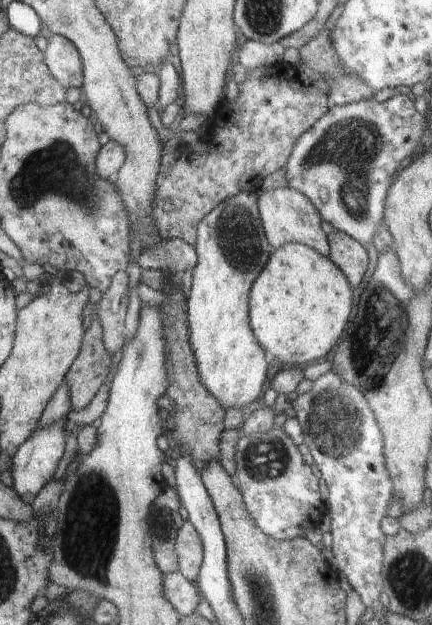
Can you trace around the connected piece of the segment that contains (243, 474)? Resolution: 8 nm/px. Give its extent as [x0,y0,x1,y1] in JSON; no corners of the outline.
[234,428,327,541]

